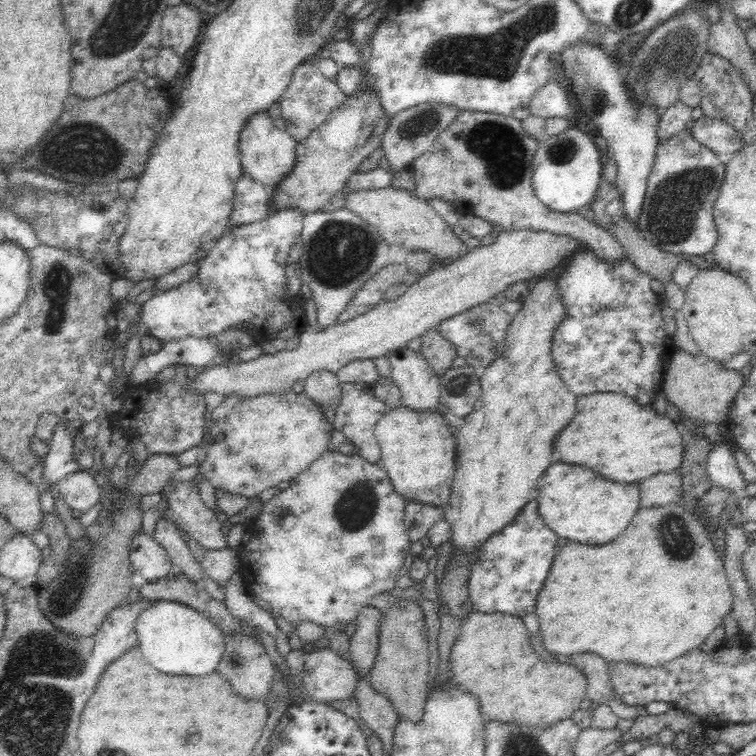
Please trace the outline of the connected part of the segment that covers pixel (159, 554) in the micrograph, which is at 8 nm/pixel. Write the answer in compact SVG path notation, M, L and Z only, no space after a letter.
M140 532L131 540L128 558L133 573L141 575L148 583L166 580L173 565L166 549L154 537Z

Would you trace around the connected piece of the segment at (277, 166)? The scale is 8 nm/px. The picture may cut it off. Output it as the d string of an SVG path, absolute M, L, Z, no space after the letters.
M256 112L244 126L239 134L239 152L241 167L244 173L249 174L254 180L266 185L268 189L278 184L294 166L295 149L297 141L286 131L279 130L266 112Z

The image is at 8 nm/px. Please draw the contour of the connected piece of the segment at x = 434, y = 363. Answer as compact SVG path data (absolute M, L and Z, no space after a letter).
M436 328L427 330L419 337L422 339L420 353L436 375L440 376L452 369L457 357L456 349L436 331Z

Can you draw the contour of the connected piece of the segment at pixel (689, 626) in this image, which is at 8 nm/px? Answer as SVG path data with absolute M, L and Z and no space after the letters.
M669 504L661 507L640 508L632 517L630 524L618 536L618 540L614 540L612 544L604 544L604 546L586 546L578 542L565 541L560 551L554 557L548 577L538 594L535 603L535 615L540 621L540 636L542 637L542 645L544 649L551 654L556 655L579 655L582 652L588 652L602 657L607 664L610 663L636 663L644 667L654 668L658 665L668 663L680 656L686 656L688 652L694 652L699 646L706 641L712 634L712 630L716 630L721 626L722 622L728 616L733 606L733 595L728 580L725 576L724 562L718 556L718 552L714 549L706 529L698 518L690 511L686 510L682 504Z

